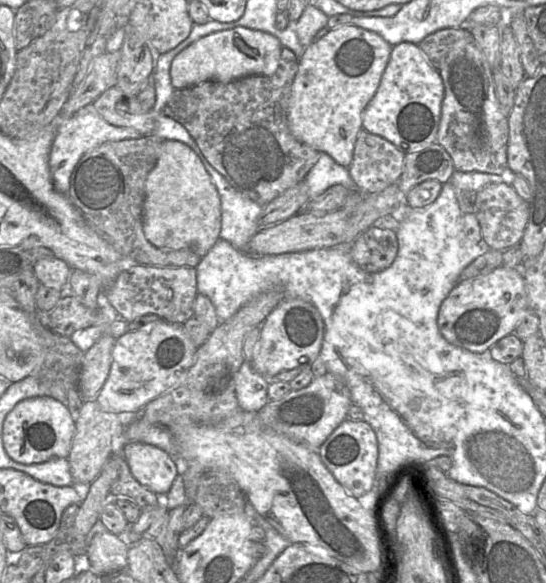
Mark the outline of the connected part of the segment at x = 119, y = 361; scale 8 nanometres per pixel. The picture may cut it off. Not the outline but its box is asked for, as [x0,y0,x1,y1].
[95,319,197,413]

